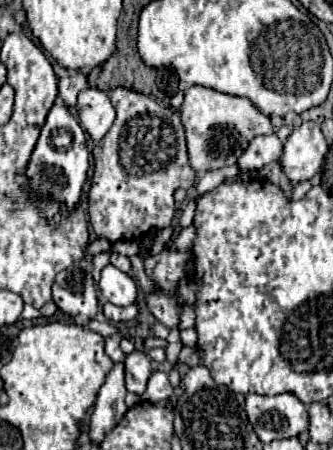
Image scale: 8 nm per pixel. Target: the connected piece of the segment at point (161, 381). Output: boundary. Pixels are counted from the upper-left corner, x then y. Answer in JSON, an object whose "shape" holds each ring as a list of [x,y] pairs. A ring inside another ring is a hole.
{"shape":[[[154,372],[148,380],[146,392],[142,394],[142,400],[158,404],[158,402],[168,400],[172,394],[174,394],[174,388],[168,382],[168,374],[166,372]]]}

